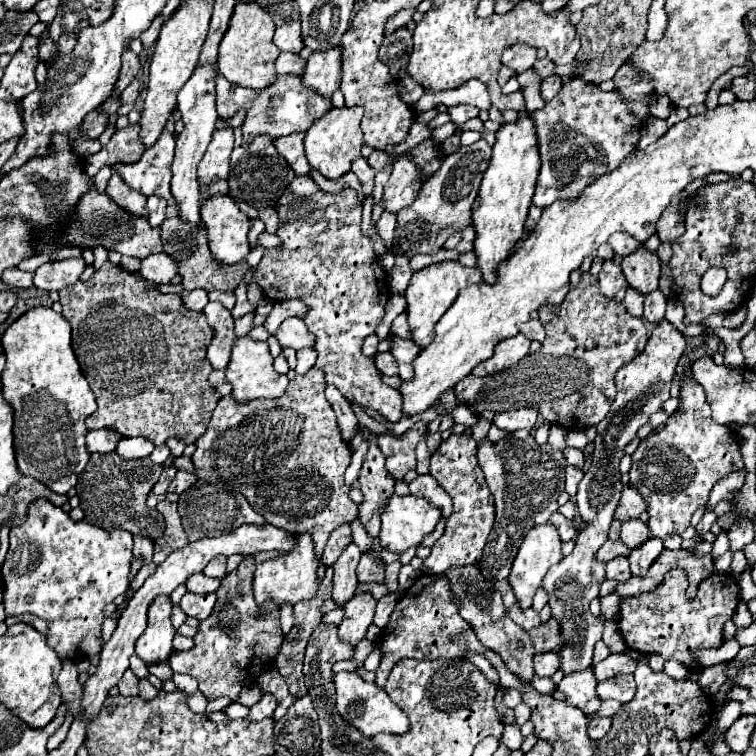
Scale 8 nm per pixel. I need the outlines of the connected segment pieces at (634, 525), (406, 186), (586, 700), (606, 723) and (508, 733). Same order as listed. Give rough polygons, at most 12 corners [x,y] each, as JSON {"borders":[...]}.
{"borders":[[[641,519],[621,523],[621,541],[635,549],[649,539]],[[409,153],[395,161],[383,193],[397,213],[413,203],[425,179]],[[593,671],[565,675],[557,691],[585,715],[601,705]],[[609,717],[589,719],[589,737],[601,739],[611,727]],[[515,723],[505,725],[501,743],[511,751],[521,747],[523,735]]]}

